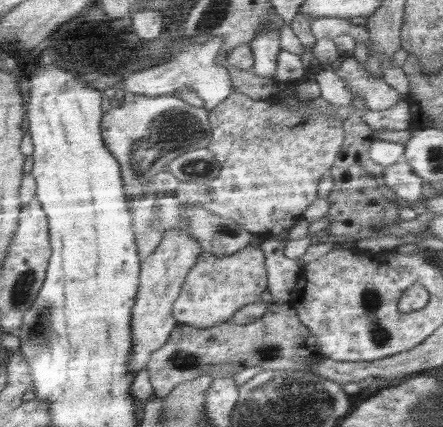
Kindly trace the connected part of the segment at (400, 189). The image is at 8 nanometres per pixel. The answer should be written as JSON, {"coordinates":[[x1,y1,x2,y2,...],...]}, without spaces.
{"coordinates":[[404,161,384,167,385,185,396,196,417,205,425,196,427,186,423,179,416,175]]}

